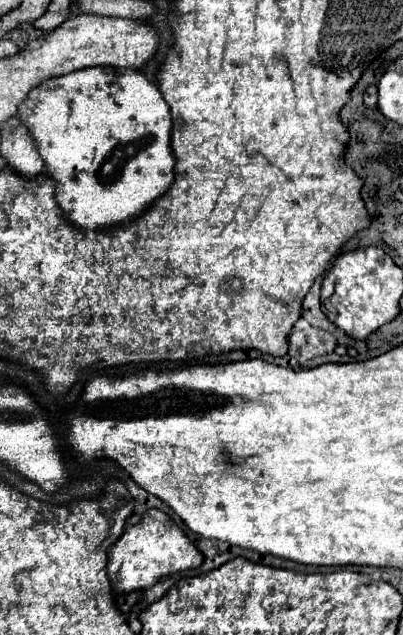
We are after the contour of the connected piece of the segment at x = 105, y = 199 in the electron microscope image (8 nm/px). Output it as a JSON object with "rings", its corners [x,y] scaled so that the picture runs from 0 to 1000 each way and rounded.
{"rings":[[[233,104],[233,107],[203,107],[189,113],[174,113],[169,120],[139,120],[124,123],[114,132],[89,135],[74,151],[65,151],[50,164],[45,164],[45,176],[40,186],[69,198],[69,208],[89,227],[94,243],[109,252],[109,274],[124,277],[139,293],[139,318],[159,334],[159,343],[179,353],[194,356],[203,362],[228,362],[228,365],[273,365],[283,359],[303,359],[303,353],[323,353],[328,346],[347,343],[357,331],[367,331],[402,306],[412,306],[412,299],[427,293],[432,287],[432,258],[437,258],[437,246],[427,239],[422,230],[422,211],[427,211],[427,183],[422,183],[422,167],[417,161],[402,154],[402,145],[392,139],[392,132],[382,132],[377,126],[367,126],[352,113],[342,110],[293,110],[293,113],[268,113],[258,104]]]}

